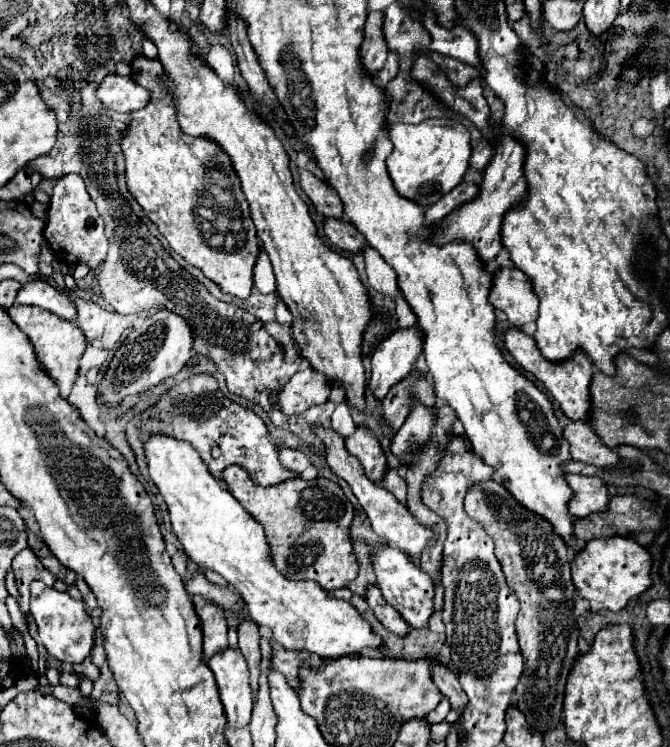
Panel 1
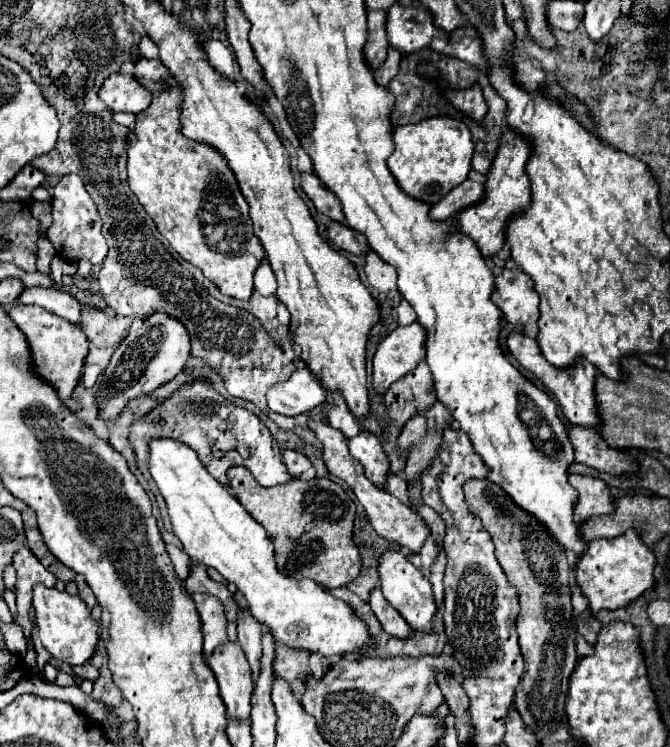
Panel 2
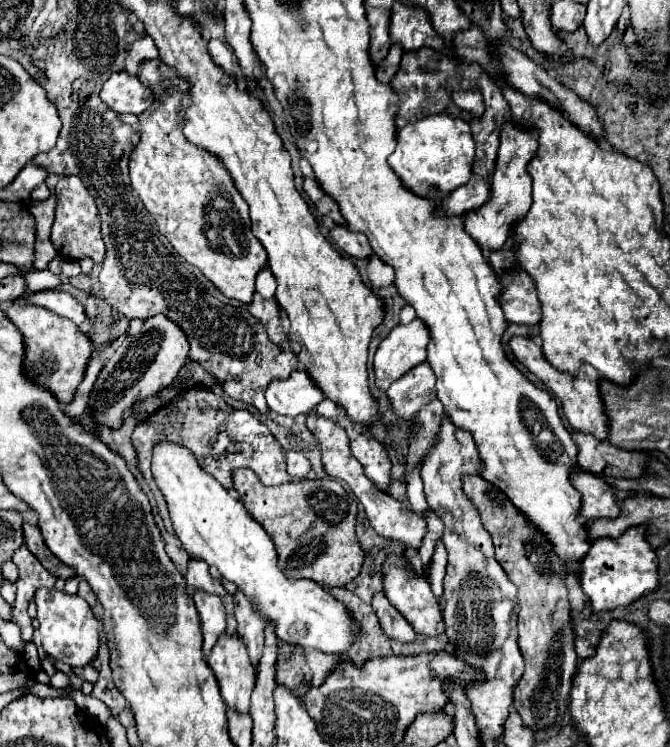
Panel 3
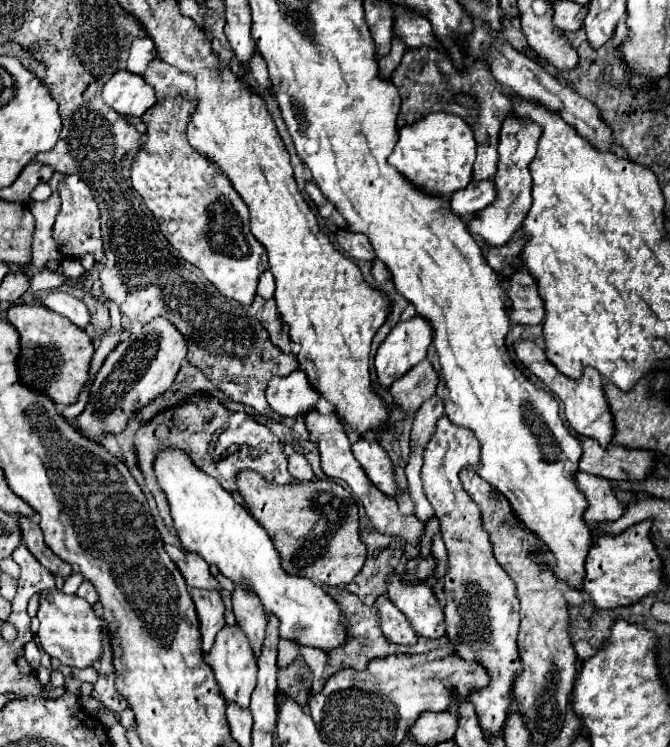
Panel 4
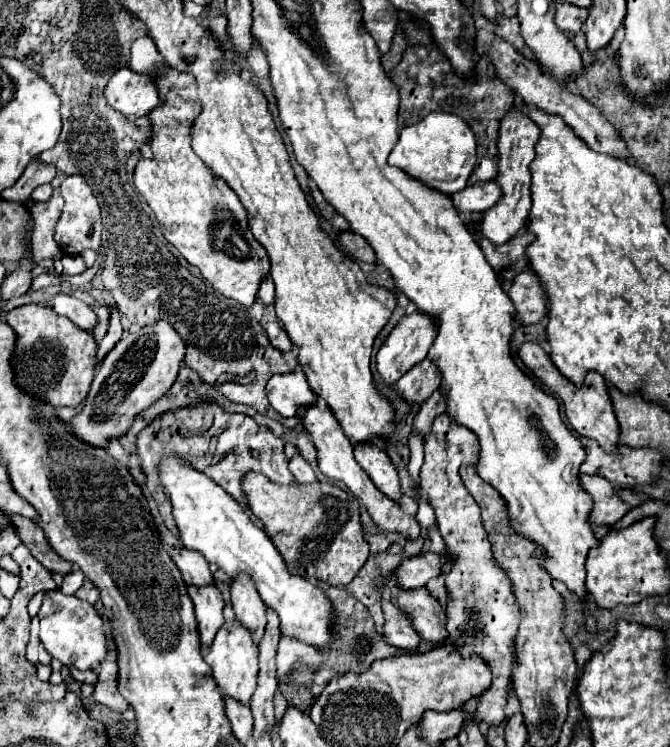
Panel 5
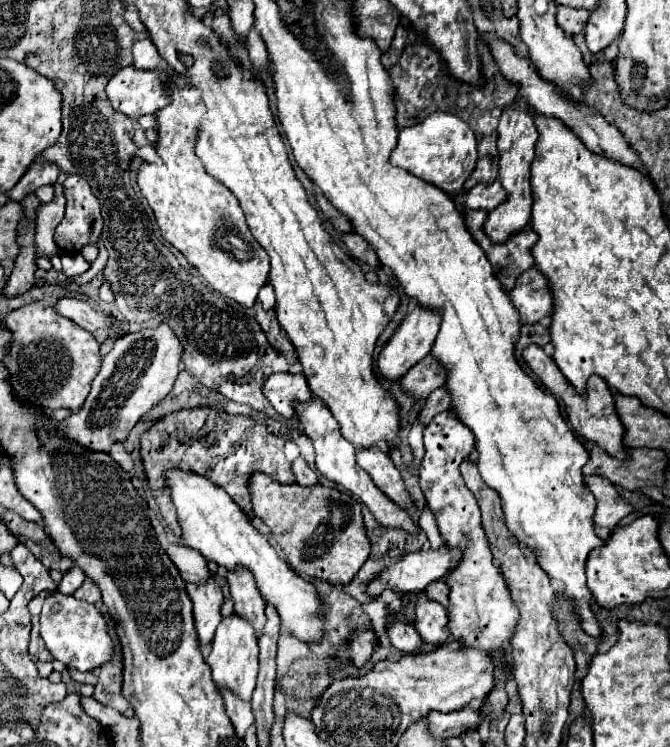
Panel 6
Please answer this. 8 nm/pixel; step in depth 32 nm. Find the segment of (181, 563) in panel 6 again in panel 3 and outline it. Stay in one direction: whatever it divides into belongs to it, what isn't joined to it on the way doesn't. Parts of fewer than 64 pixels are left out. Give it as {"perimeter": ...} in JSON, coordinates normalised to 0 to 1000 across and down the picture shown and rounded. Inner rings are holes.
{"perimeter":[[[284,750],[281,752],[278,784],[281,784],[281,790],[307,790],[307,793],[316,793],[316,795],[322,795],[328,801],[340,798],[337,787],[325,776],[313,774],[310,755],[304,755],[301,750]]]}

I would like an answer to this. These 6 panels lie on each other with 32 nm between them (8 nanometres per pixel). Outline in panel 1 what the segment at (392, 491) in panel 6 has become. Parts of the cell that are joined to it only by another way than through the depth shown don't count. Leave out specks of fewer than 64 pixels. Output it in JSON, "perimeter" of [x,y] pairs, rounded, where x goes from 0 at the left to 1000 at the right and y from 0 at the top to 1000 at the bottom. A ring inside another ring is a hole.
{"perimeter":[[[534,570],[531,578],[516,586],[516,600],[525,610],[537,616],[546,637],[564,648],[576,629],[576,613],[558,578],[546,570]]]}

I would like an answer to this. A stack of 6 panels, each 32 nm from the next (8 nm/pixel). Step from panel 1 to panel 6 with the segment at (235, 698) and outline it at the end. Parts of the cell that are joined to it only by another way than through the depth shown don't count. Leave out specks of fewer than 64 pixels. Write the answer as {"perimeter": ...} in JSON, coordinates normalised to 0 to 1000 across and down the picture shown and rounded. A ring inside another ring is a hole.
{"perimeter":[[[346,822],[343,827],[334,827],[328,841],[322,843],[322,851],[319,851],[319,859],[316,859],[316,870],[307,878],[307,889],[316,894],[319,913],[328,921],[337,921],[349,932],[355,932],[358,937],[370,940],[376,934],[379,921],[382,921],[385,878],[385,854],[376,846],[376,838],[370,833],[364,833],[361,827],[355,827],[352,822]]]}

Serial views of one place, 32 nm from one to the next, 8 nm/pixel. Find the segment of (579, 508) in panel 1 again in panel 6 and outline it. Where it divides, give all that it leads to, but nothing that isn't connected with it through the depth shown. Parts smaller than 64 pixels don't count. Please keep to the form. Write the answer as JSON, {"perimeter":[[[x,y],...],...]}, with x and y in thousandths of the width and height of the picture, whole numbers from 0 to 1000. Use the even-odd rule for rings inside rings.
{"perimeter":[[[872,637],[878,656],[890,664],[890,685],[887,701],[904,710],[916,710],[922,699],[937,691],[946,680],[922,661],[919,651],[901,637]]]}

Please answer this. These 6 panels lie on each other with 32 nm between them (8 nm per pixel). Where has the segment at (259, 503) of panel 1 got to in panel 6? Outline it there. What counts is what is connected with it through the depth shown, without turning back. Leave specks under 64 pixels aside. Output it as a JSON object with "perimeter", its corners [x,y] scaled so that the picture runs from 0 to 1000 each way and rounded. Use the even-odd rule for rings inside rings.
{"perimeter":[[[382,632],[370,643],[370,659],[376,664],[376,680],[379,691],[385,691],[403,710],[403,720],[409,715],[412,728],[421,734],[427,742],[427,750],[433,755],[433,763],[448,768],[451,774],[460,776],[487,776],[499,784],[522,782],[525,774],[534,768],[540,755],[546,752],[552,742],[552,726],[546,720],[546,710],[540,701],[540,685],[537,685],[537,672],[501,653],[469,648],[469,651],[448,651],[448,648],[415,648],[406,640],[400,640],[391,632]]]}

